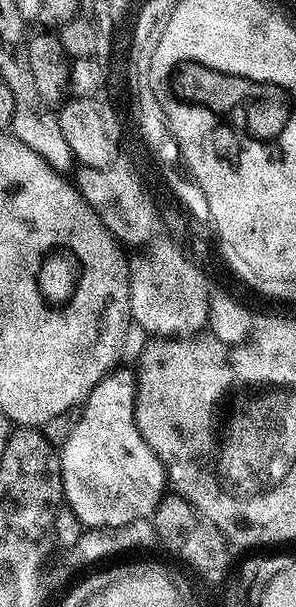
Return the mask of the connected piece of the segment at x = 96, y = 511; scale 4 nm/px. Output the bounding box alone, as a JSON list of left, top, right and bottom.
[59,369,169,528]

